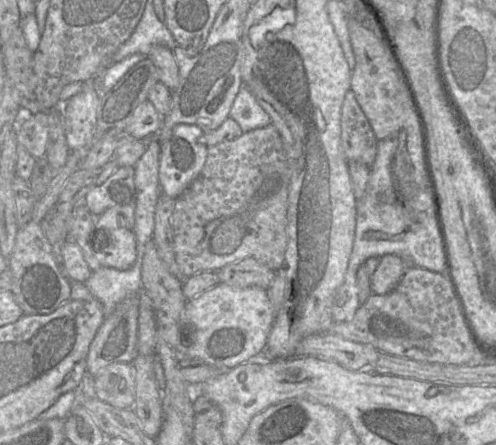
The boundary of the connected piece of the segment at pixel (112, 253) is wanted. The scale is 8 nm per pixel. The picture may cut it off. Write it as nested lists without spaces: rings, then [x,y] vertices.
[[[112,207],[105,210],[96,217],[95,230],[101,230],[108,235],[109,244],[97,255],[102,267],[114,268],[117,270],[128,270],[137,260],[136,238],[133,230],[126,227],[125,218]]]

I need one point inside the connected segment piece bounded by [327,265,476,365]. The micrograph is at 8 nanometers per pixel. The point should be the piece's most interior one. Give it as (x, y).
(422, 319)

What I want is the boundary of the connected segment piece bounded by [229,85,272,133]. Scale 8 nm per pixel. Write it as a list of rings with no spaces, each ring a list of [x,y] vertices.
[[[243,85],[233,101],[229,116],[240,126],[243,133],[272,124],[269,115]]]

